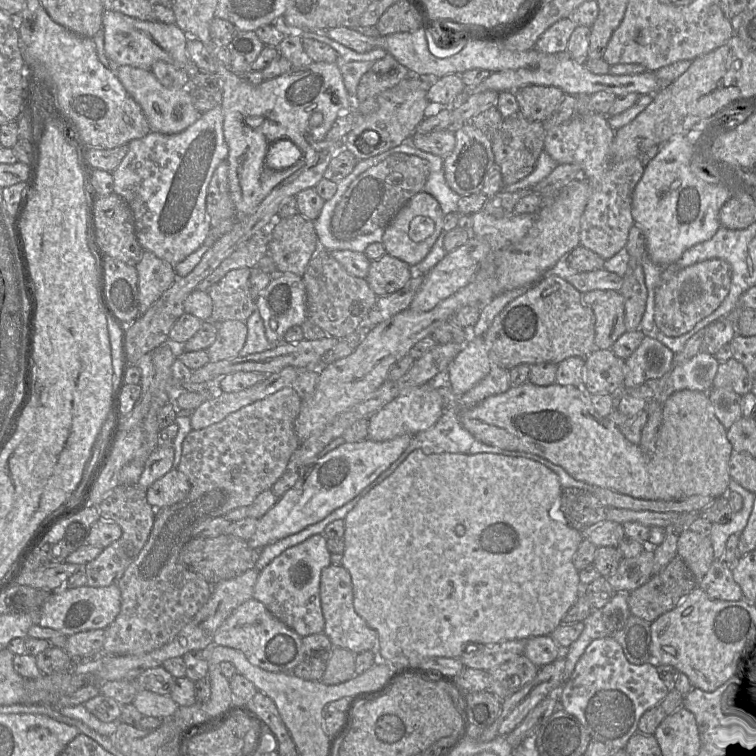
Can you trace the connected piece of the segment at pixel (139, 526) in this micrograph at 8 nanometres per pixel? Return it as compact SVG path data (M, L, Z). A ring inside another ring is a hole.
M120 484L114 488L96 507L101 519L117 523L122 530L119 540L108 547L94 560L85 565L88 586L107 587L117 585L128 566L137 558L149 539L153 528L156 509L149 504L145 490L137 485Z

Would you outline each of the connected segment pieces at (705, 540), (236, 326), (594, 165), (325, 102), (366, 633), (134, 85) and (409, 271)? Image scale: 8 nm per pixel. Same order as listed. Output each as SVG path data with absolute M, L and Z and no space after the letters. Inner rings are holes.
M685 529L677 541L677 555L683 559L689 570L699 581L715 560L709 536Z
M226 320L217 324L214 343L206 349L210 362L217 362L239 355L247 337L245 321Z
M586 113L547 130L544 149L557 164L576 164L589 183L591 193L580 221L580 246L605 260L626 248L630 229L635 224L631 209L635 186L644 173L638 158L611 161L615 130L604 115Z
M215 58L215 77L220 82L222 92L220 105L224 116L223 133L228 146L225 162L228 165L230 196L237 216L236 219L227 219L212 226L204 243L174 265L177 277L192 272L218 238L229 232L237 220L254 213L275 187L303 166L300 160L296 160L291 167L285 167L288 164L284 155L286 150L271 152L268 160L268 151L274 144L291 141L299 149L301 138L305 138L305 143L321 143L313 141L311 136L312 130L319 127L310 125L315 113L322 114L322 121L327 121L329 129L340 115L357 111L357 100L348 93L337 63L313 62L302 67L293 66L290 71L276 78L264 80L259 85L250 85Z
M331 564L322 570L320 601L325 620L323 633L328 636L333 647L349 649L357 654L364 651L378 653L378 634L356 613L351 575L343 566Z
M122 65L116 70L118 79L130 96L140 105L151 132L176 134L195 123L200 114L193 105L191 89L169 89L163 86L151 70Z
M388 254L371 261L365 280L378 297L404 288L414 275L414 268Z

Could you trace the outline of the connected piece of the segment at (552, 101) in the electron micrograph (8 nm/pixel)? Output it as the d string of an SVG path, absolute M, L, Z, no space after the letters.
M531 85L514 92L519 114L530 121L545 122L563 102L565 93L554 86Z

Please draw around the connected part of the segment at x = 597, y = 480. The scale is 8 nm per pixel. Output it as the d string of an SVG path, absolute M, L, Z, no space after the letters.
M528 381L506 392L489 396L473 407L460 410L459 420L467 431L486 445L538 455L562 467L579 481L620 494L644 500L672 500L692 495L726 497L731 481L728 464L733 447L727 438L727 429L715 415L707 392L681 390L666 399L652 453L643 452L607 417L600 416L590 396L582 387L574 385L538 386Z

